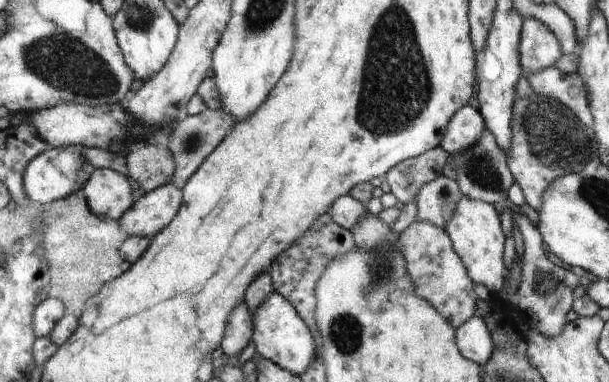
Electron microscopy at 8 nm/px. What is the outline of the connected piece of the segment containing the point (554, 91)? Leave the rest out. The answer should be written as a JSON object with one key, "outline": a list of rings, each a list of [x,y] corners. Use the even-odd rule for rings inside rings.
{"outline":[[[554,67],[525,75],[534,92],[561,102],[572,113],[577,114],[578,119],[589,129],[592,129],[593,117],[586,97],[586,87],[580,75],[573,72],[565,73]]]}

